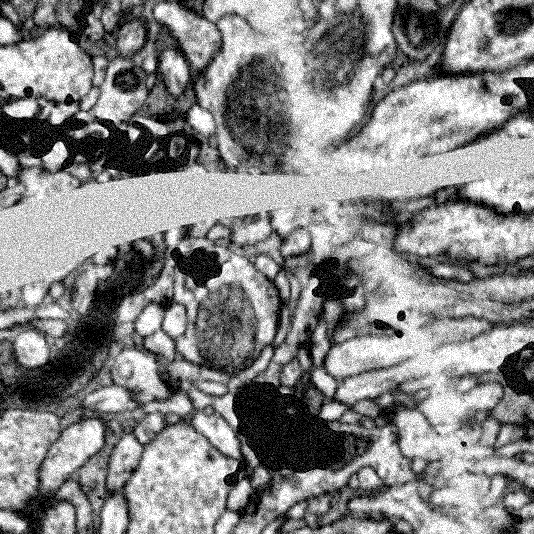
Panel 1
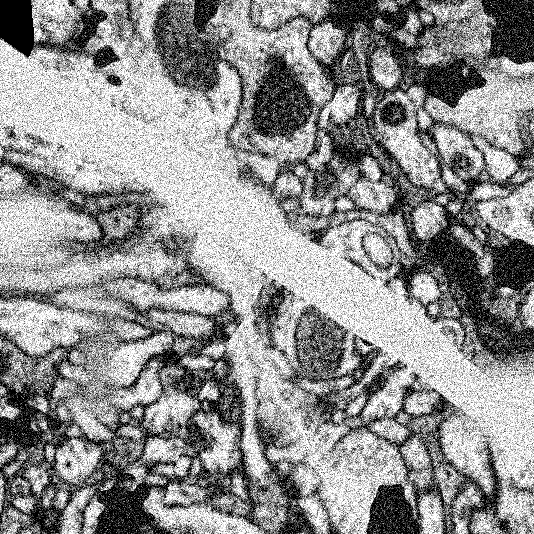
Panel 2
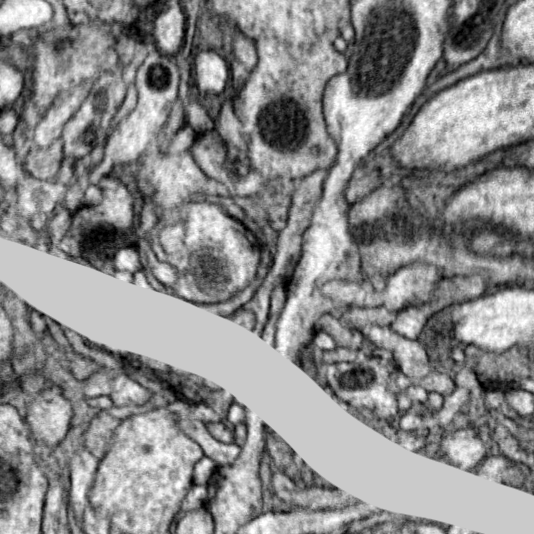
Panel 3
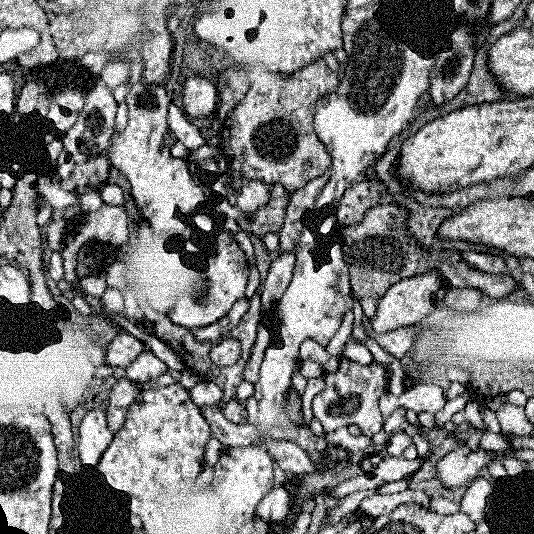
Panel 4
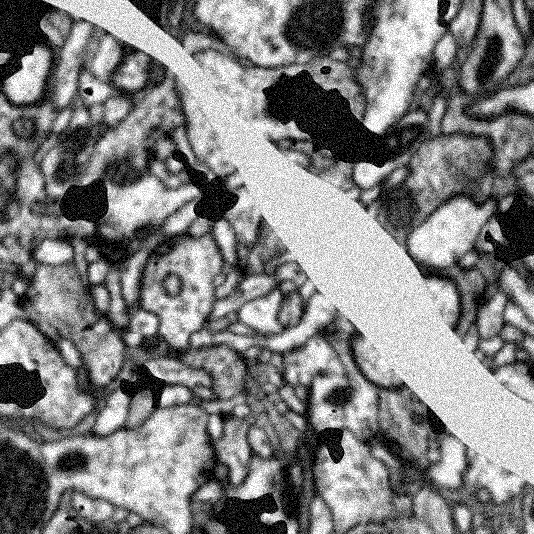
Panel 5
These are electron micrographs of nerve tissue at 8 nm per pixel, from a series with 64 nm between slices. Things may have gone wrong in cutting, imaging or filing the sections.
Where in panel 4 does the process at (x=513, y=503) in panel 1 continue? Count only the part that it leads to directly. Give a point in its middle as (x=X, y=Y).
(x=473, y=505)

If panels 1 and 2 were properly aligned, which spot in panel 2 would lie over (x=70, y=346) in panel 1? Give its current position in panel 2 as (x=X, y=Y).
(x=502, y=307)

